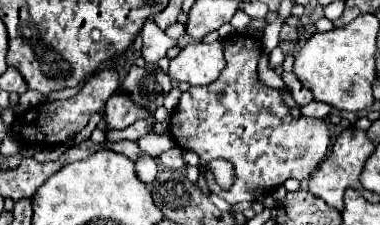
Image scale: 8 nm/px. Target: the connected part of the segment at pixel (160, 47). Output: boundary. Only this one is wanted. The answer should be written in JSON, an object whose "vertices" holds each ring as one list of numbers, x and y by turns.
{"vertices":[[149,18,143,28,141,28,141,38,143,38,143,58,147,64,159,62,159,58,163,58,167,54,167,50,171,46,175,46,177,42,173,38,169,38,165,32,159,30,159,26,153,22,153,18]]}

